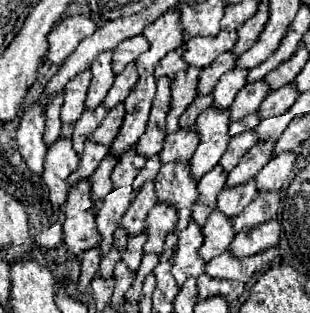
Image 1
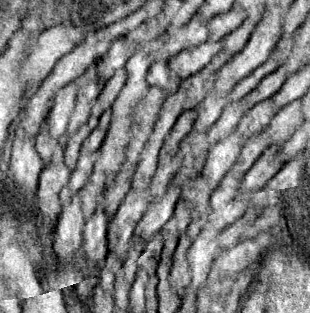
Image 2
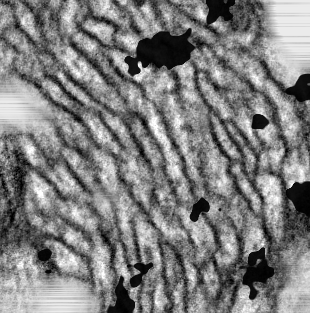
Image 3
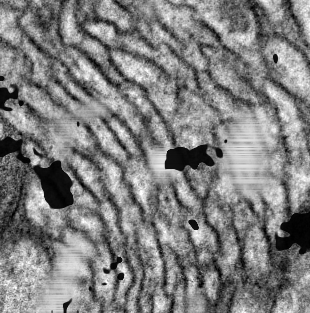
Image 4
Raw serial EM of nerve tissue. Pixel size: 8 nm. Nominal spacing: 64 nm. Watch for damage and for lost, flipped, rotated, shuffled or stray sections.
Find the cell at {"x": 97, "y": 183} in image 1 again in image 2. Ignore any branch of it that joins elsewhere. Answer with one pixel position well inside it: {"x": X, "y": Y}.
{"x": 87, "y": 197}

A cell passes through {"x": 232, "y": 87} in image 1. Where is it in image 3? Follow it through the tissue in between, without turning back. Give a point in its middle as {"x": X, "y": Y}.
{"x": 116, "y": 123}

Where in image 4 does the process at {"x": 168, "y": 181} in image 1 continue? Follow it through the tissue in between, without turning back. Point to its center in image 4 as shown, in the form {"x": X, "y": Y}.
{"x": 130, "y": 218}

